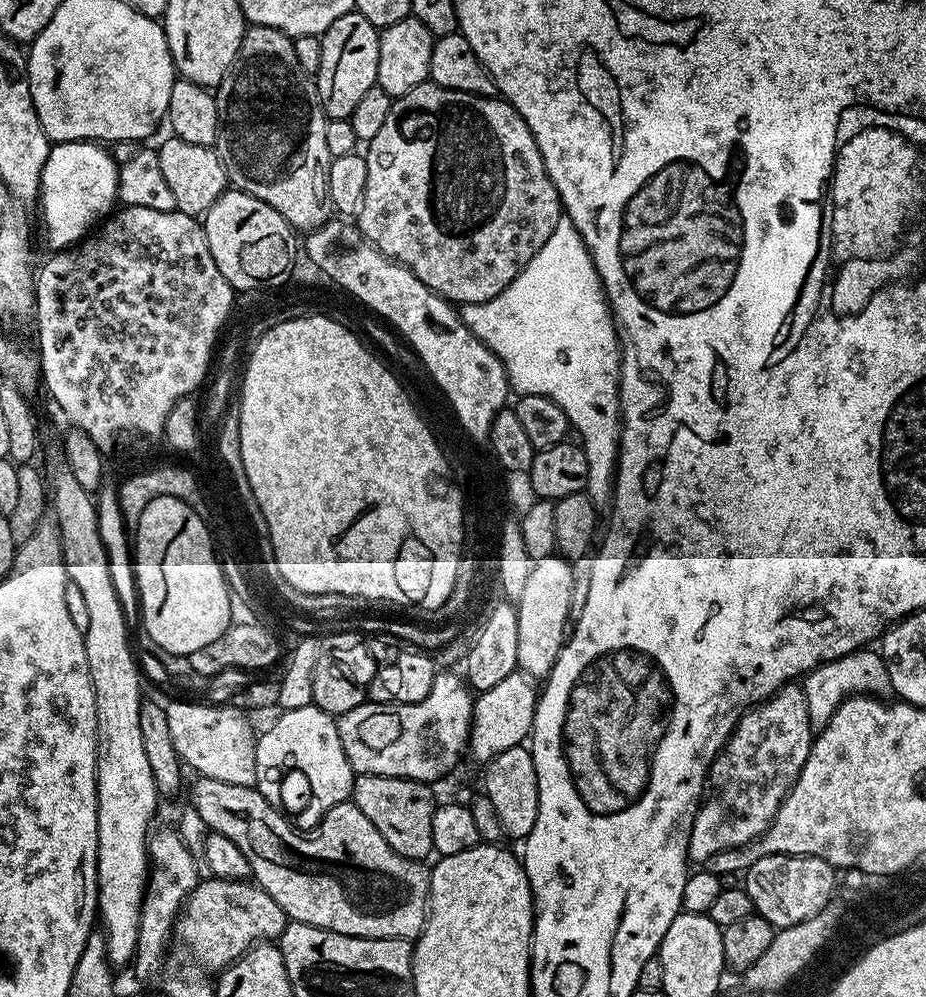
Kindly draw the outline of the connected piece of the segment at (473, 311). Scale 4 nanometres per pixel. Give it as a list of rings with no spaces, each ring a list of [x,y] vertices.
[[[561,218],[558,226],[554,226],[554,234],[550,234],[550,238],[546,238],[542,250],[538,250],[538,254],[534,254],[534,258],[530,258],[530,262],[520,271],[518,278],[514,278],[514,282],[510,282],[510,286],[506,286],[506,290],[502,290],[502,294],[498,294],[486,302],[463,305],[459,309],[459,314],[462,322],[466,322],[468,329],[503,362],[504,369],[508,371],[508,383],[513,393],[520,396],[548,396],[550,402],[562,406],[569,425],[575,431],[576,428],[580,431],[578,440],[588,459],[584,492],[594,505],[611,505],[616,483],[616,459],[620,457],[620,425],[622,423],[620,418],[620,337],[616,335],[616,321],[612,319],[612,309],[609,308],[608,298],[604,294],[604,288],[600,285],[600,275],[596,272],[592,255],[588,253],[588,247],[585,246],[584,239],[578,234],[574,222],[567,218]]]

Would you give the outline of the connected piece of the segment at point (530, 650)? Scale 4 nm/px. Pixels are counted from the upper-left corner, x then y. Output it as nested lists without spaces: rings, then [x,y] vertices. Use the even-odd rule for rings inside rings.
[[[553,554],[551,556],[547,556],[542,560],[535,561],[535,563],[533,563],[532,569],[530,570],[530,579],[527,580],[526,587],[522,589],[522,598],[516,604],[516,613],[518,614],[518,668],[519,671],[527,674],[529,678],[537,678],[536,676],[540,676],[539,678],[548,677],[548,675],[552,673],[554,662],[560,657],[560,652],[564,648],[564,645],[566,643],[566,633],[570,628],[570,617],[574,612],[574,604],[572,608],[572,595],[574,595],[576,592],[576,576],[574,573],[572,573],[572,568],[573,565],[559,554]]]

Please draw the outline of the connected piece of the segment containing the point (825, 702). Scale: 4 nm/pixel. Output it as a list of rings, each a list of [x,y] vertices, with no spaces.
[[[857,650],[837,660],[820,664],[813,672],[803,677],[802,687],[806,694],[810,722],[816,730],[827,726],[840,703],[849,700],[851,696],[884,698],[892,692],[888,663],[876,650]]]

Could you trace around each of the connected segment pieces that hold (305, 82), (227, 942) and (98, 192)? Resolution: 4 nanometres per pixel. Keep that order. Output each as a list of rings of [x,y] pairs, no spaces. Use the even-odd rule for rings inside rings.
[[[253,24],[245,31],[242,38],[242,46],[238,46],[238,54],[234,58],[230,70],[222,78],[222,82],[214,92],[216,109],[218,110],[218,134],[216,135],[214,147],[218,158],[222,162],[224,172],[228,176],[229,185],[233,189],[245,192],[262,202],[266,202],[266,206],[274,206],[274,210],[278,210],[278,214],[282,214],[282,218],[286,218],[286,222],[291,224],[293,229],[300,231],[301,228],[301,233],[307,234],[312,229],[320,228],[322,225],[327,224],[334,216],[332,199],[330,198],[330,186],[328,185],[332,156],[329,147],[326,146],[326,128],[329,119],[324,115],[324,109],[320,107],[320,95],[316,92],[316,81],[309,73],[302,70],[302,66],[298,66],[298,56],[294,54],[292,41],[293,37],[286,35],[284,32],[274,30],[270,26]]]
[[[215,878],[201,879],[196,888],[188,896],[180,915],[176,918],[174,929],[175,943],[180,943],[188,951],[188,956],[200,968],[209,968],[213,974],[219,973],[244,955],[248,949],[256,944],[275,941],[284,933],[286,917],[282,906],[266,894],[259,884],[248,880],[217,880]]]
[[[86,140],[53,143],[48,150],[46,166],[42,166],[40,179],[40,220],[44,223],[44,236],[49,249],[63,250],[79,244],[117,207],[120,191],[120,169],[117,157],[107,147]]]

